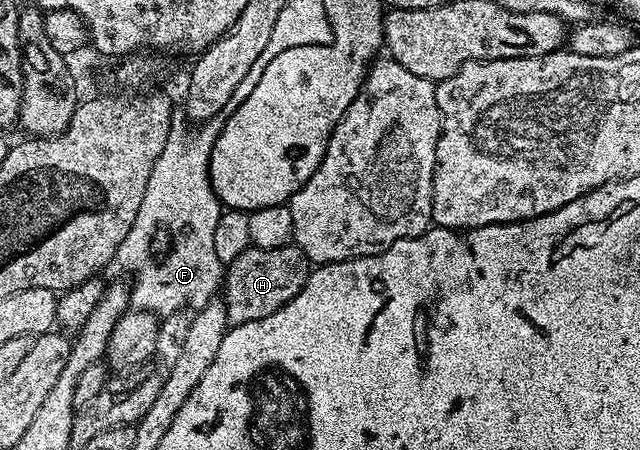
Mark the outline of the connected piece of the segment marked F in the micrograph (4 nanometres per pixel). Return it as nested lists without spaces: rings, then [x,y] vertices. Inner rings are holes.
[[[173,111],[172,129],[158,162],[154,162],[142,206],[138,206],[138,218],[134,218],[134,225],[122,240],[122,246],[117,252],[119,264],[132,273],[129,291],[131,307],[142,312],[153,312],[157,318],[165,318],[164,316],[186,307],[187,304],[192,310],[205,308],[217,295],[222,284],[222,265],[218,254],[214,254],[214,226],[218,226],[222,205],[217,200],[208,177],[208,159],[216,140],[210,140],[211,148],[206,148],[204,144],[198,146],[196,140],[196,146],[190,144],[192,150],[186,150],[184,134],[188,136],[192,131],[186,123],[185,113]]]

